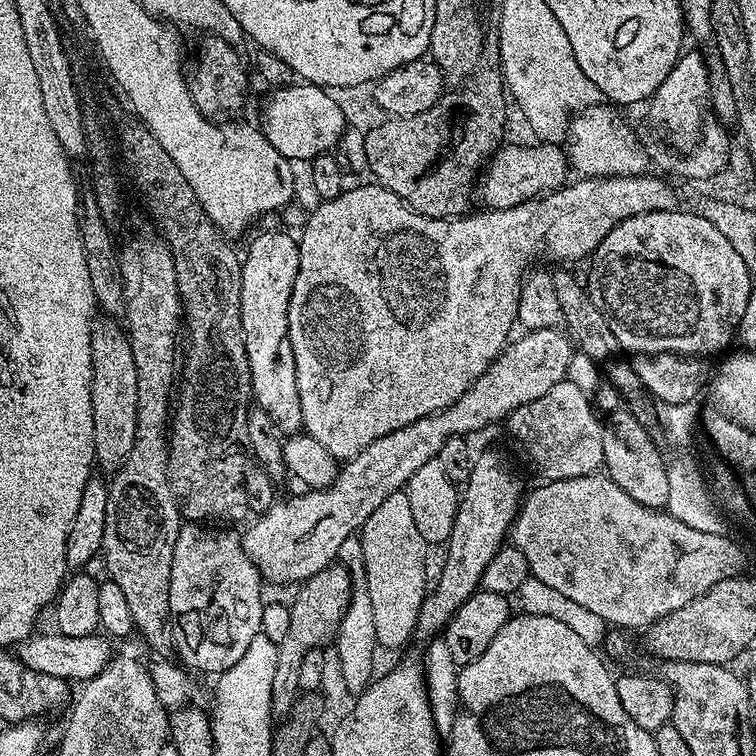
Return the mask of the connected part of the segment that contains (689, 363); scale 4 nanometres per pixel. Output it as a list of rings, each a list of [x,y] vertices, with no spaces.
[[[680,211],[643,212],[634,218],[626,218],[622,223],[616,224],[614,230],[610,230],[610,234],[606,234],[606,238],[602,238],[602,242],[592,253],[590,257],[592,265],[588,268],[588,280],[586,276],[586,287],[594,306],[598,306],[598,310],[602,310],[606,322],[610,322],[610,330],[614,330],[614,338],[618,338],[621,349],[630,357],[632,369],[638,374],[641,385],[647,391],[649,388],[661,400],[659,403],[664,406],[692,404],[695,401],[695,396],[697,395],[697,399],[705,391],[718,357],[733,343],[736,329],[742,322],[742,314],[746,314],[746,302],[750,302],[750,294],[754,291],[754,284],[752,284],[754,273],[746,266],[746,262],[742,262],[742,257],[738,254],[738,250],[734,250],[734,246],[730,246],[730,241],[712,223],[706,222],[706,218],[702,218],[699,211]]]

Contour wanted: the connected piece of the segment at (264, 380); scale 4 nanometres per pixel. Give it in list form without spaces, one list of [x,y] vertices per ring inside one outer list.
[[[264,232],[261,236],[256,236],[248,244],[248,253],[243,253],[240,265],[240,329],[244,335],[244,346],[246,348],[246,358],[250,368],[250,378],[252,379],[252,399],[259,407],[272,419],[275,427],[284,434],[296,434],[304,427],[302,422],[301,406],[298,402],[298,390],[296,389],[296,371],[294,370],[294,356],[292,347],[288,341],[288,311],[290,310],[290,294],[294,290],[294,278],[298,274],[298,250],[300,249],[295,235],[287,236],[284,232]]]

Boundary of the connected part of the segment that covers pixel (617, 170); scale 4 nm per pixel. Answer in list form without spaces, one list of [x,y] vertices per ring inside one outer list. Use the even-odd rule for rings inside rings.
[[[597,106],[586,108],[583,112],[573,115],[566,137],[566,155],[571,171],[580,178],[591,178],[593,176],[643,176],[649,171],[648,156],[640,149],[640,144],[636,141],[636,136],[624,125],[622,119],[611,107]]]

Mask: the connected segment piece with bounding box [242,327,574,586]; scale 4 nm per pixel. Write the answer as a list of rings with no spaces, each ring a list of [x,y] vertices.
[[[559,327],[543,328],[533,332],[525,331],[523,335],[520,337],[517,335],[505,347],[494,363],[464,391],[462,398],[458,398],[441,412],[435,412],[426,418],[418,418],[418,422],[410,422],[410,426],[402,426],[402,430],[394,430],[370,442],[366,450],[362,450],[337,471],[336,481],[328,488],[301,491],[301,496],[292,496],[284,501],[281,499],[267,512],[257,515],[253,519],[253,524],[242,532],[242,541],[245,553],[250,562],[260,571],[261,577],[269,585],[272,583],[296,586],[314,574],[318,574],[339,557],[342,542],[346,542],[346,538],[357,535],[365,522],[374,514],[374,510],[377,510],[386,498],[401,491],[410,482],[410,478],[414,478],[414,473],[420,467],[426,466],[426,462],[439,457],[442,442],[446,442],[446,438],[455,436],[468,438],[471,437],[471,432],[480,432],[483,428],[498,423],[499,420],[501,423],[511,412],[518,410],[518,406],[526,406],[526,402],[534,402],[534,398],[542,398],[546,390],[554,390],[558,382],[565,380],[574,355],[571,339]]]

